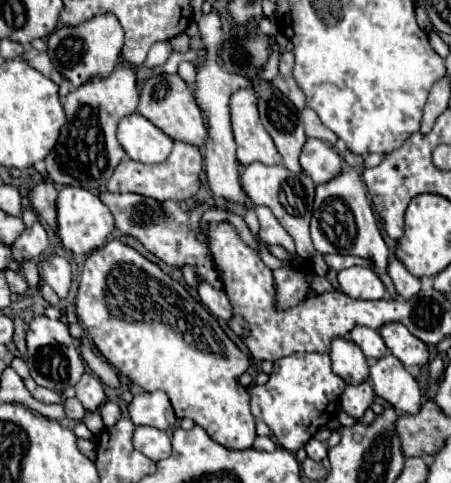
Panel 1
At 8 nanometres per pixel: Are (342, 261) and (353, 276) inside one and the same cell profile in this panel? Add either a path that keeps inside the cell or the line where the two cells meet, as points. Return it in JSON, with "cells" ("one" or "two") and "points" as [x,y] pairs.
{"cells":"two","points":[[338,272],[342,271],[342,269],[347,269],[348,267],[353,267],[356,265],[372,268]]}

